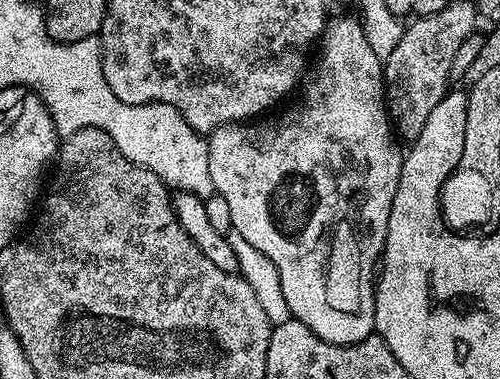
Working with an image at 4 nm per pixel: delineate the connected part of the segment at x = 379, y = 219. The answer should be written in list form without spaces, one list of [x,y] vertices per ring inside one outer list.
[[[357,17],[338,18],[326,27],[321,39],[322,51],[318,54],[318,63],[313,63],[304,85],[301,87],[302,103],[286,110],[274,126],[254,126],[258,124],[231,124],[221,126],[208,138],[208,172],[212,176],[214,193],[224,198],[232,216],[233,233],[239,238],[248,240],[256,252],[268,256],[280,276],[280,288],[284,292],[284,300],[290,309],[290,318],[304,324],[316,337],[333,346],[351,346],[360,340],[371,337],[375,333],[374,324],[374,292],[376,289],[376,271],[380,266],[382,251],[386,249],[386,233],[388,232],[388,216],[392,212],[392,200],[396,196],[396,188],[400,184],[403,151],[394,147],[395,135],[390,125],[390,115],[386,108],[386,87],[384,85],[383,59],[368,48],[364,36],[364,28]]]

